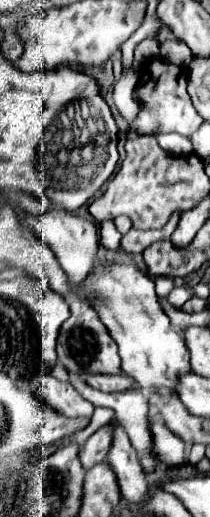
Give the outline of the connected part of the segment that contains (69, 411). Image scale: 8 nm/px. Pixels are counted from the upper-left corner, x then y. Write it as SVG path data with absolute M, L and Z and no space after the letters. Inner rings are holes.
M50 373L42 377L44 397L50 407L66 417L92 417L94 405L88 403L70 381L58 381Z

